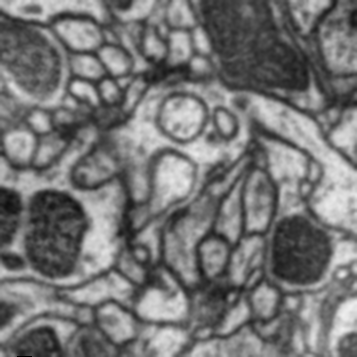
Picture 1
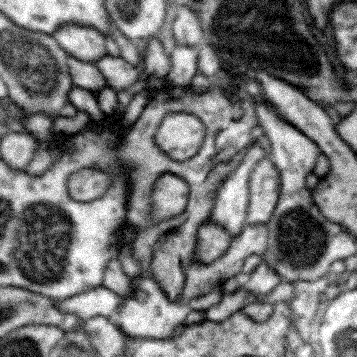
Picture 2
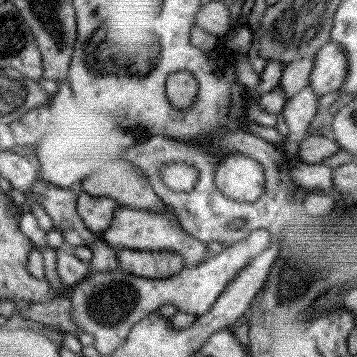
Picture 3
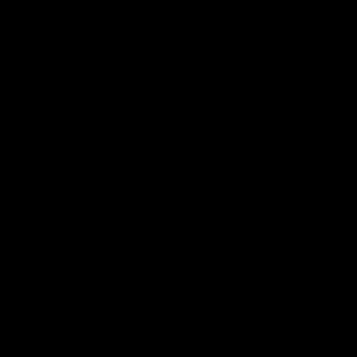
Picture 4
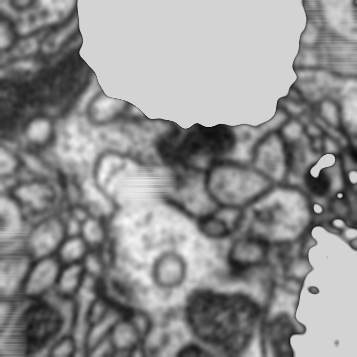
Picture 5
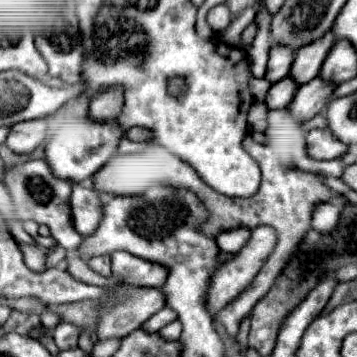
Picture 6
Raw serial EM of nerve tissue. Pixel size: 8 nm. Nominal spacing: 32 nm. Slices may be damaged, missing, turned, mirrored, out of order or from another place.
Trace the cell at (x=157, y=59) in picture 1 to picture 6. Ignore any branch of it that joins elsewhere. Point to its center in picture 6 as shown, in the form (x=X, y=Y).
(x=320, y=144)

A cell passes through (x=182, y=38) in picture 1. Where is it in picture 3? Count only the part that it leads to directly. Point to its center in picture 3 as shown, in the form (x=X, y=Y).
(x=314, y=178)

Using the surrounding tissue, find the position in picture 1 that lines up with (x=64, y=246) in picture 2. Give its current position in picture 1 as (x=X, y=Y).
(x=73, y=235)

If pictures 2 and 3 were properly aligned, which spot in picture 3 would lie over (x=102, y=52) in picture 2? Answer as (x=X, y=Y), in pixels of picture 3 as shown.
(x=317, y=94)

